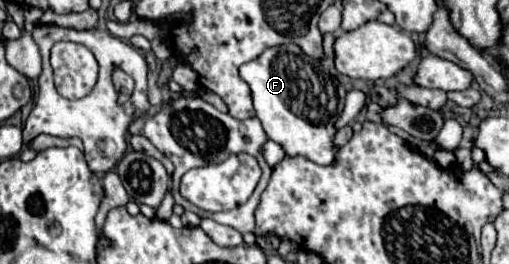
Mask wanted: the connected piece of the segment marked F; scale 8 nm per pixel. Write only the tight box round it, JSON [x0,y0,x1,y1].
[239,43,347,165]

